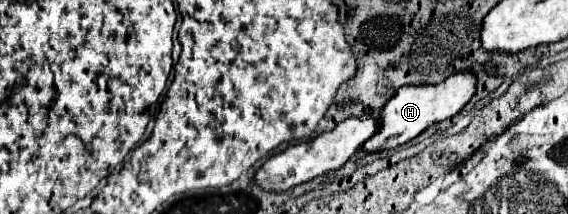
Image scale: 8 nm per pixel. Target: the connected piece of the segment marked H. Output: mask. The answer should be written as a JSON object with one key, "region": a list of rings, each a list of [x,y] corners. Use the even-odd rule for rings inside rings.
{"region":[[[458,71],[450,77],[446,77],[442,83],[436,85],[406,85],[402,87],[382,109],[380,117],[380,129],[378,133],[364,143],[366,151],[382,151],[382,149],[394,149],[404,145],[406,141],[420,135],[428,125],[444,121],[448,117],[454,117],[476,93],[476,75],[470,71]]]}

